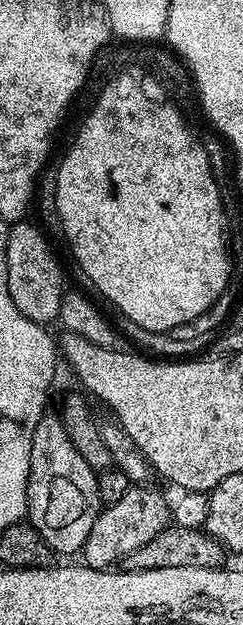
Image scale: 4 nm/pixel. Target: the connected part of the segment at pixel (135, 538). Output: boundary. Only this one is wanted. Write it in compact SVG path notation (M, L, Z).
M132 486L120 502L105 505L99 511L96 522L88 525L86 541L80 556L84 558L85 567L113 569L121 565L122 559L132 550L140 550L144 542L152 542L160 530L164 530L172 520L172 508L166 500L151 486Z

